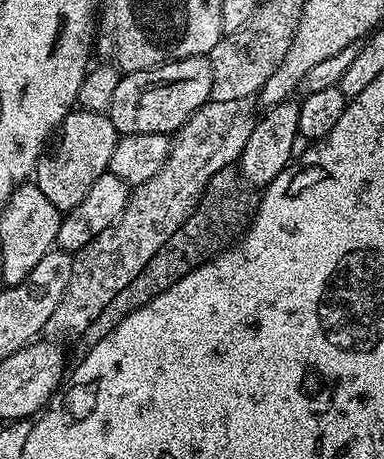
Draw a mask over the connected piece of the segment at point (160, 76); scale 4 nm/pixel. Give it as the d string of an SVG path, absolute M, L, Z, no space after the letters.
M205 57L200 58L185 58L183 62L167 62L164 66L157 66L155 70L135 70L133 72L126 72L121 75L116 84L116 92L112 92L112 100L110 101L110 109L108 117L110 123L114 125L115 130L119 135L123 134L165 134L173 136L178 133L179 128L191 118L201 108L210 101L210 93L212 92L212 68L209 61Z

